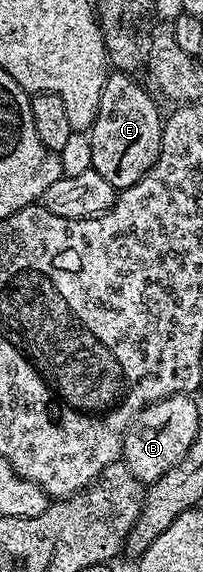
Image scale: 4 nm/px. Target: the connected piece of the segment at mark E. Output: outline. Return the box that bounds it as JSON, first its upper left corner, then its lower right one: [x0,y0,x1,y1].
[89,73,164,189]

